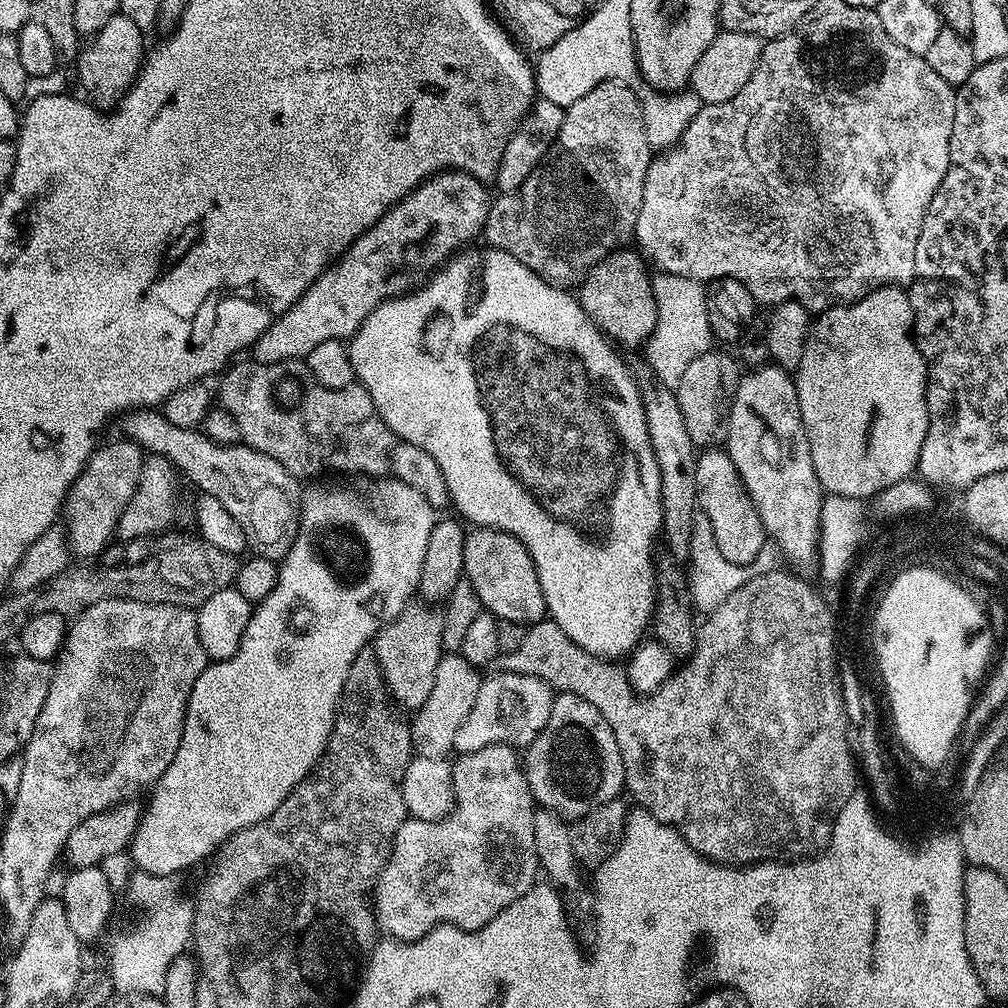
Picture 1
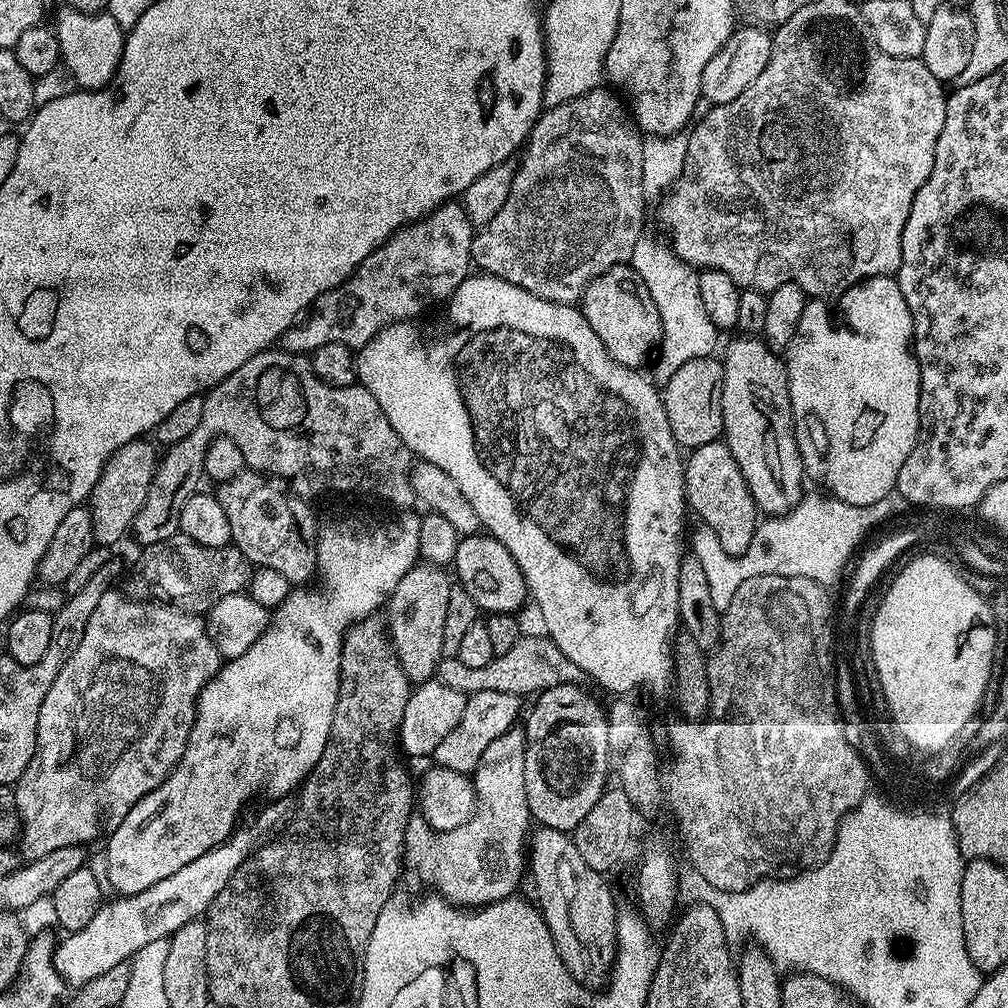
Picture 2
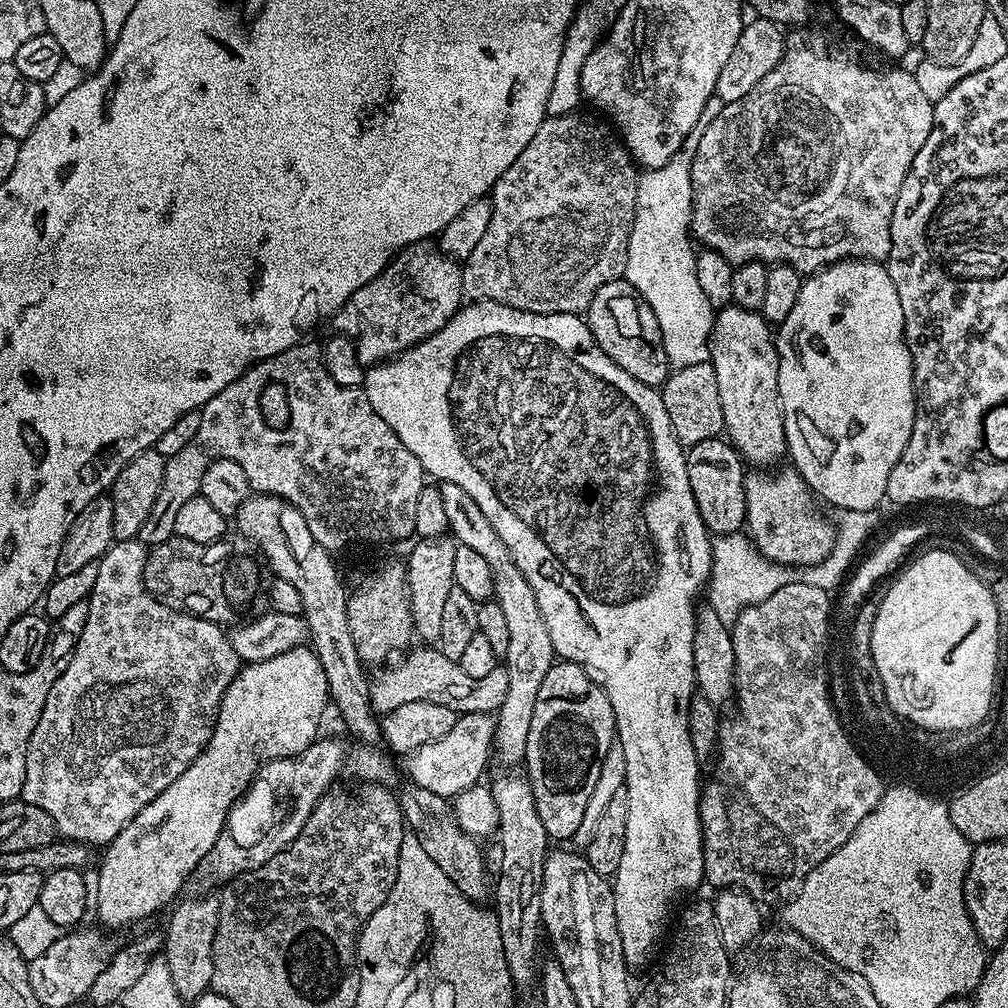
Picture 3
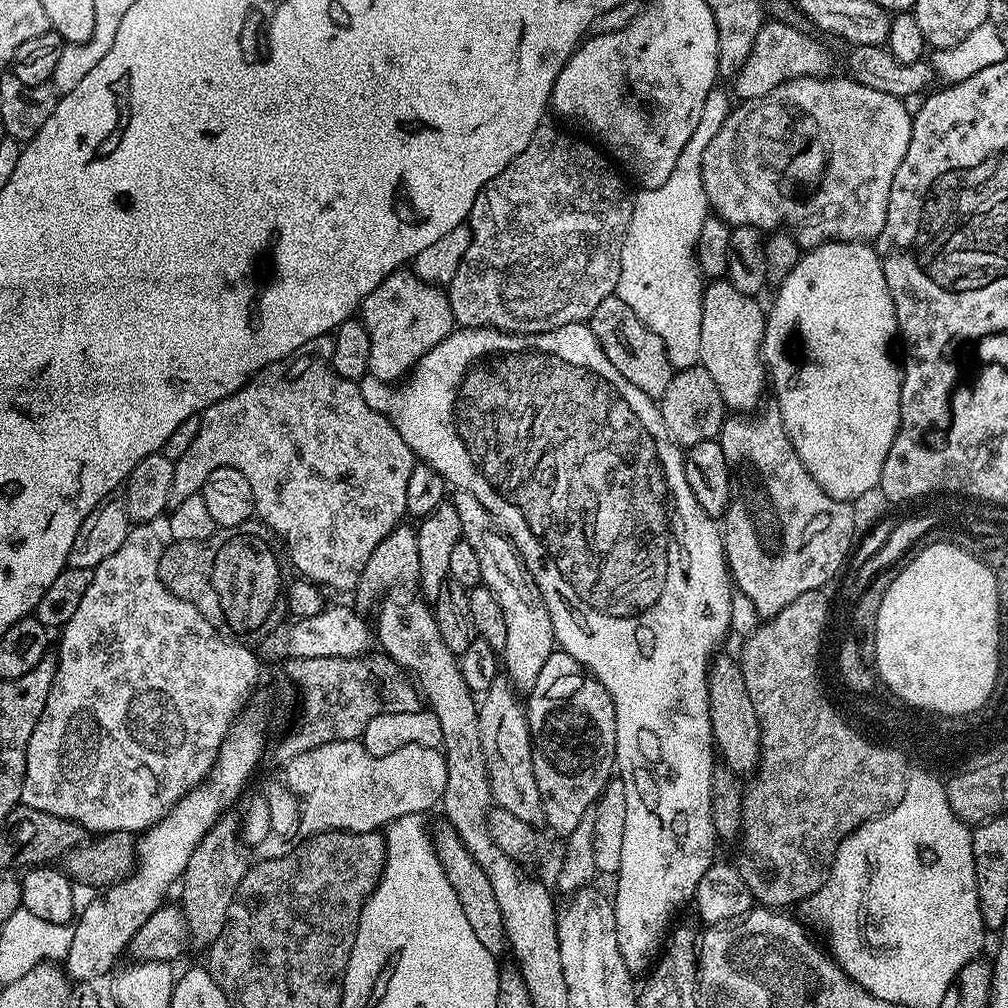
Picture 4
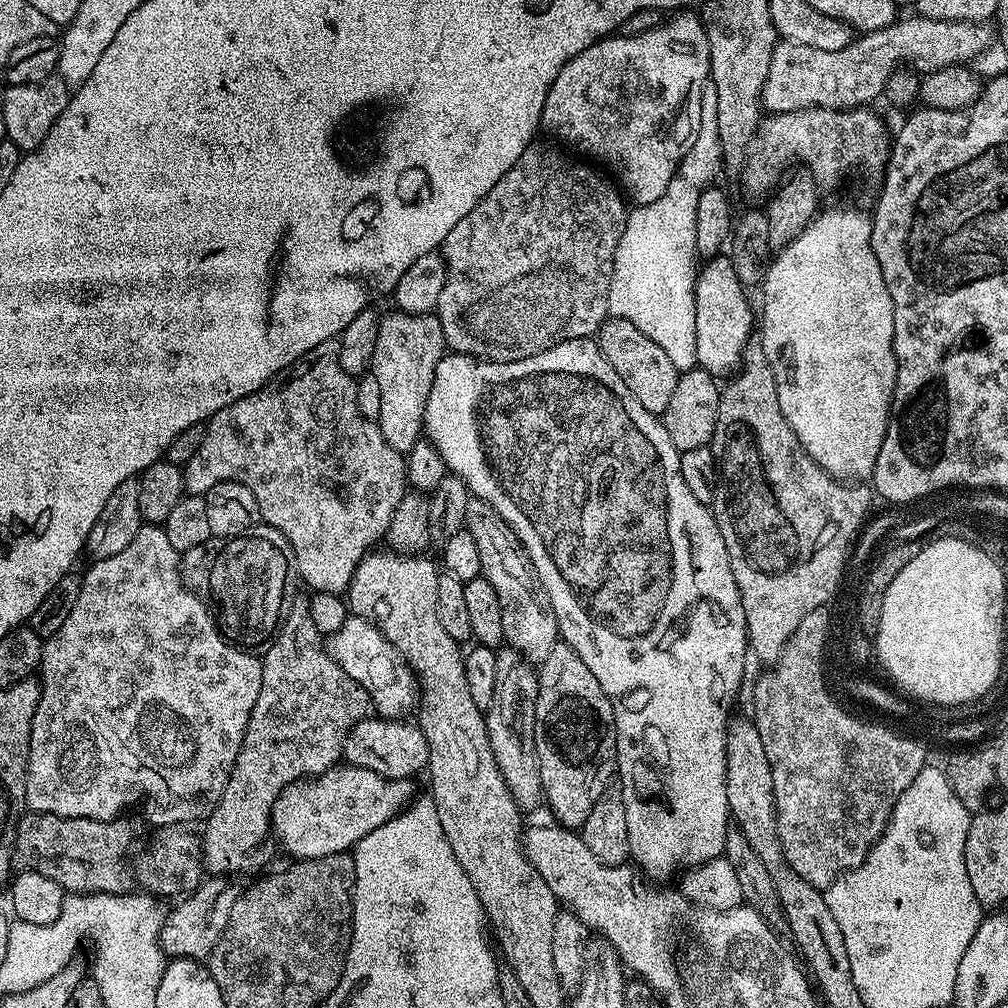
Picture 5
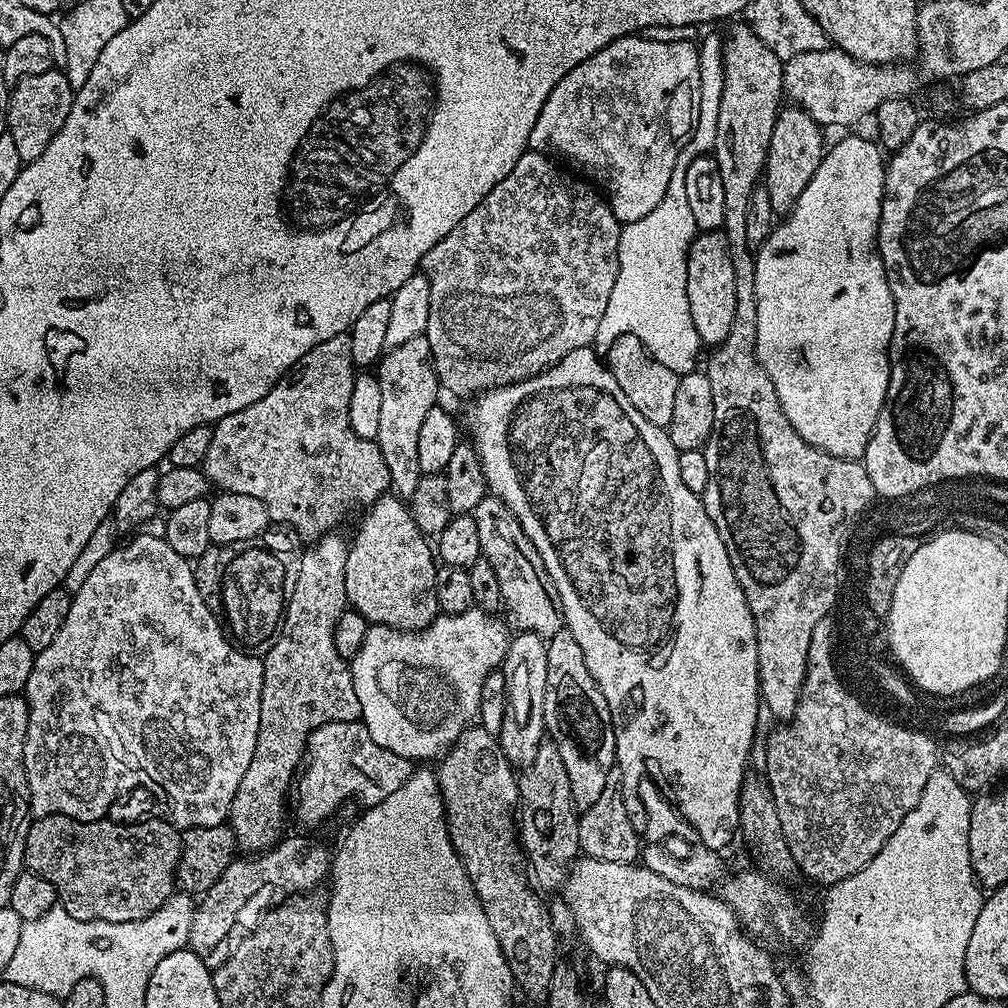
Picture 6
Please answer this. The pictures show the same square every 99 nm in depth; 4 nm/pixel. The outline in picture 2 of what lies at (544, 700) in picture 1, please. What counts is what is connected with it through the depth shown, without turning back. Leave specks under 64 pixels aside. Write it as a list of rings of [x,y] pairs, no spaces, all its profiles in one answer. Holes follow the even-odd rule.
[[[475,692],[468,696],[468,705],[462,714],[462,722],[438,742],[434,753],[434,760],[441,768],[449,768],[454,772],[465,774],[475,773],[482,754],[494,738],[502,738],[506,730],[510,730],[517,723],[520,716],[521,697],[515,696],[512,692]]]

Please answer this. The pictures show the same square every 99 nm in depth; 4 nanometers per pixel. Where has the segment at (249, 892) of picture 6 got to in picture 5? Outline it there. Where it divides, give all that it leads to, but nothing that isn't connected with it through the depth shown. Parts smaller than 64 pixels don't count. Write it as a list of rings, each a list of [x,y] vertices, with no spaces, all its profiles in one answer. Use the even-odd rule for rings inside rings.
[[[205,879],[177,903],[181,904],[173,912],[171,909],[165,915],[160,935],[160,948],[165,957],[204,962],[211,956],[218,938],[224,933],[224,927],[228,925],[228,915],[234,899],[234,891],[224,880],[227,879]]]

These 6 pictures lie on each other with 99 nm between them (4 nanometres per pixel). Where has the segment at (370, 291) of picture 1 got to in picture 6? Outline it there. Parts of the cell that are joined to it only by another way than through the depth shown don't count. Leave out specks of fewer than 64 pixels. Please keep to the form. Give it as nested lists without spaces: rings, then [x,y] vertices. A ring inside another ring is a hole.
[[[427,335],[410,338],[410,342],[402,342],[402,346],[387,349],[380,358],[375,377],[380,384],[376,445],[382,450],[382,458],[386,458],[391,487],[401,497],[410,498],[422,475],[418,466],[418,433],[426,414],[437,407],[436,395],[442,392],[436,368],[432,365]]]

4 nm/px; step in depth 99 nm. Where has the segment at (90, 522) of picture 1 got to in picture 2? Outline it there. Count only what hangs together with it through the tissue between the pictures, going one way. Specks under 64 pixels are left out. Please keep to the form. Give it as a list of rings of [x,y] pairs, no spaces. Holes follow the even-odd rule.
[[[137,438],[126,442],[106,462],[104,472],[92,488],[90,507],[92,510],[92,538],[97,545],[116,544],[131,533],[132,523],[150,494],[150,482],[156,473],[158,448],[151,439]]]

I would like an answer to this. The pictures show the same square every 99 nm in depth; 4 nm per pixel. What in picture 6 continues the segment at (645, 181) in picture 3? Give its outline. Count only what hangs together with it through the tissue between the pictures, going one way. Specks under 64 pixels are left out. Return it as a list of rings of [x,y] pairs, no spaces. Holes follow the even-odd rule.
[[[718,35],[708,36],[699,41],[698,47],[698,102],[696,103],[696,123],[692,125],[692,134],[688,138],[684,149],[678,154],[678,162],[674,166],[674,174],[670,178],[670,186],[666,186],[666,194],[662,194],[662,202],[658,202],[658,206],[654,206],[654,210],[650,210],[650,214],[646,214],[646,218],[638,218],[638,222],[630,222],[623,225],[620,229],[620,241],[618,242],[618,278],[614,282],[614,291],[610,294],[610,302],[606,302],[606,314],[602,314],[602,322],[598,326],[598,334],[594,341],[594,348],[597,353],[607,353],[610,346],[614,346],[616,339],[622,334],[634,334],[634,338],[638,338],[646,346],[646,350],[650,350],[650,354],[654,358],[658,358],[658,362],[662,362],[662,366],[666,366],[670,370],[674,370],[676,376],[685,376],[691,372],[697,371],[700,360],[700,351],[702,345],[698,338],[698,330],[694,330],[694,318],[690,318],[690,302],[686,298],[686,262],[688,261],[688,251],[692,245],[692,239],[698,235],[698,229],[694,222],[694,214],[690,210],[690,202],[686,198],[686,170],[690,166],[690,162],[694,162],[694,158],[709,155],[715,149],[716,135],[718,134],[718,106],[722,106],[722,82],[724,81],[724,41]]]

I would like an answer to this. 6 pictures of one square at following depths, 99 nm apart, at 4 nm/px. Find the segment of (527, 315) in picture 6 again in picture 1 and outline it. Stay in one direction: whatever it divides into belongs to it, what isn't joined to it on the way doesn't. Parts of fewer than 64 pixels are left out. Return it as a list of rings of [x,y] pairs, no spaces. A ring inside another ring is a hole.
[[[618,80],[599,81],[590,94],[578,98],[565,111],[564,125],[554,145],[556,161],[541,163],[515,194],[500,194],[491,201],[483,239],[530,266],[548,284],[575,285],[602,258],[621,251],[627,245],[624,243],[635,237],[638,210],[642,210],[642,186],[653,155],[635,91]]]

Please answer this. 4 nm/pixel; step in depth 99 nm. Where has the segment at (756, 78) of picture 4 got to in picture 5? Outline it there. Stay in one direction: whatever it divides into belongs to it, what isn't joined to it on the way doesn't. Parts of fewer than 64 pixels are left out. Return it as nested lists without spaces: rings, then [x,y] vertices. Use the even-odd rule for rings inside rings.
[[[919,14],[911,15],[853,39],[842,50],[818,50],[818,46],[780,40],[770,58],[770,72],[762,86],[761,105],[769,113],[803,108],[862,108],[871,105],[871,100],[884,96],[890,74],[901,65],[927,74],[946,66],[968,64],[994,42],[993,29],[991,32],[984,22],[935,20]]]

